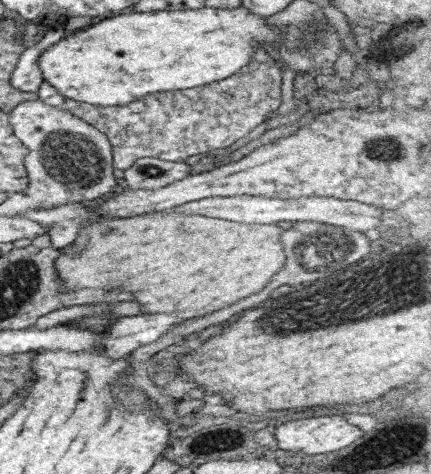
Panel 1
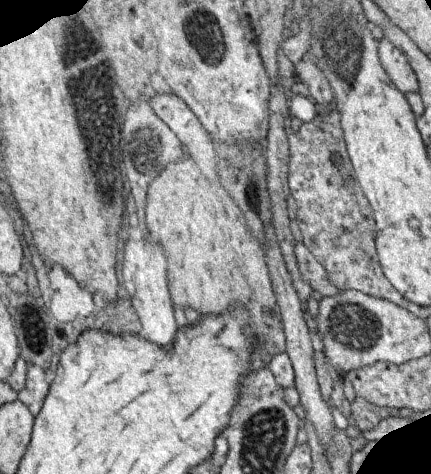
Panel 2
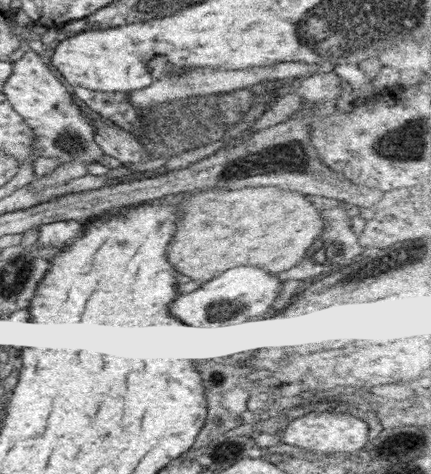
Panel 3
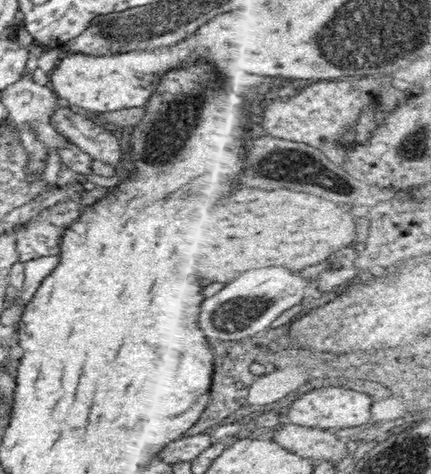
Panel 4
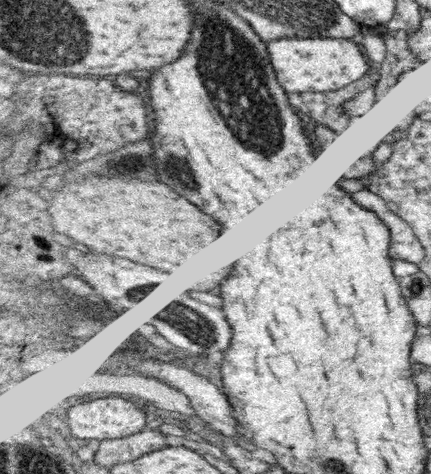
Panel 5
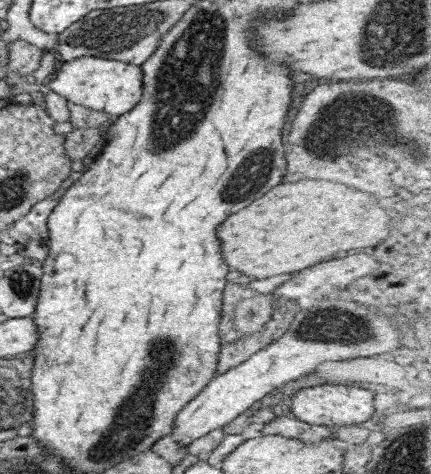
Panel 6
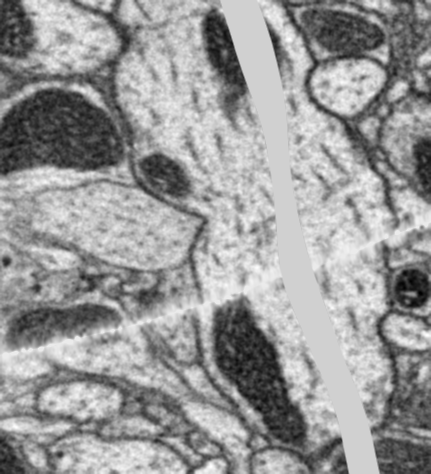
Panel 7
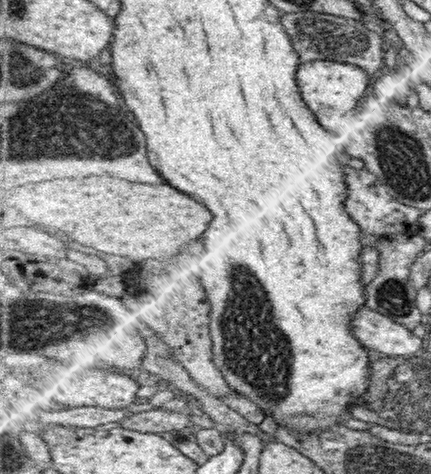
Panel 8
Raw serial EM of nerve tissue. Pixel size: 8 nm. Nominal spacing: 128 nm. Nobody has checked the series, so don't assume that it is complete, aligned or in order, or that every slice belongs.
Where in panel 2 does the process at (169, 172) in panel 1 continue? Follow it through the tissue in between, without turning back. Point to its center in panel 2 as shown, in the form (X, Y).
(313, 272)

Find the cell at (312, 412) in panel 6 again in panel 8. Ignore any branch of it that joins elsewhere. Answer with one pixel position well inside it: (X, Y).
(103, 388)

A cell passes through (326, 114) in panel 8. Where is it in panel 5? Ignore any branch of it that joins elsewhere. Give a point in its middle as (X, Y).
(322, 64)

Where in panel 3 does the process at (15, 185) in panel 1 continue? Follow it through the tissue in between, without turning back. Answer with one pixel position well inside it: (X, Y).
(9, 132)

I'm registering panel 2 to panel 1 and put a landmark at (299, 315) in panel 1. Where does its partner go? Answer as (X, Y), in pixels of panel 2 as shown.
(106, 200)

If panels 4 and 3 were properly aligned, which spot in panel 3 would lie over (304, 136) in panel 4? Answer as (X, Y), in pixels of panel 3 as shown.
(302, 130)

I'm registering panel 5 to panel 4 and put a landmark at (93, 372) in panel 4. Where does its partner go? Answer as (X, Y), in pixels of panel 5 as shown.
(346, 380)

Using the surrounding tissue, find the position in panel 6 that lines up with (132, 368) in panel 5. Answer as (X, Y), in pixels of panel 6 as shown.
(303, 361)

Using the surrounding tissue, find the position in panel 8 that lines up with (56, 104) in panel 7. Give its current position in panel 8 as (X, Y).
(72, 96)

